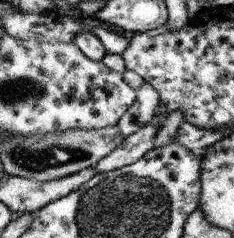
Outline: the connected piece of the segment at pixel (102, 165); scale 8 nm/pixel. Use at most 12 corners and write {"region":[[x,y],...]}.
{"region":[[154,117],[129,135],[96,171],[106,173],[138,161],[154,148]]}

